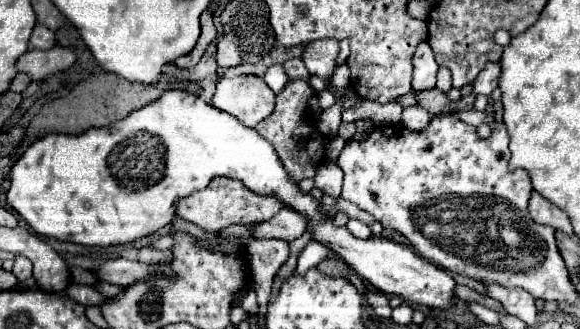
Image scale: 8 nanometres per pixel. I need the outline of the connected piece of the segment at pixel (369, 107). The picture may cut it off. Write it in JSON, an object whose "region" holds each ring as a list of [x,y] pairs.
{"region":[[[357,102],[353,108],[343,110],[343,122],[355,122],[359,118],[369,118],[377,126],[381,124],[399,124],[403,106],[399,102],[389,102],[385,106],[375,102]]]}

